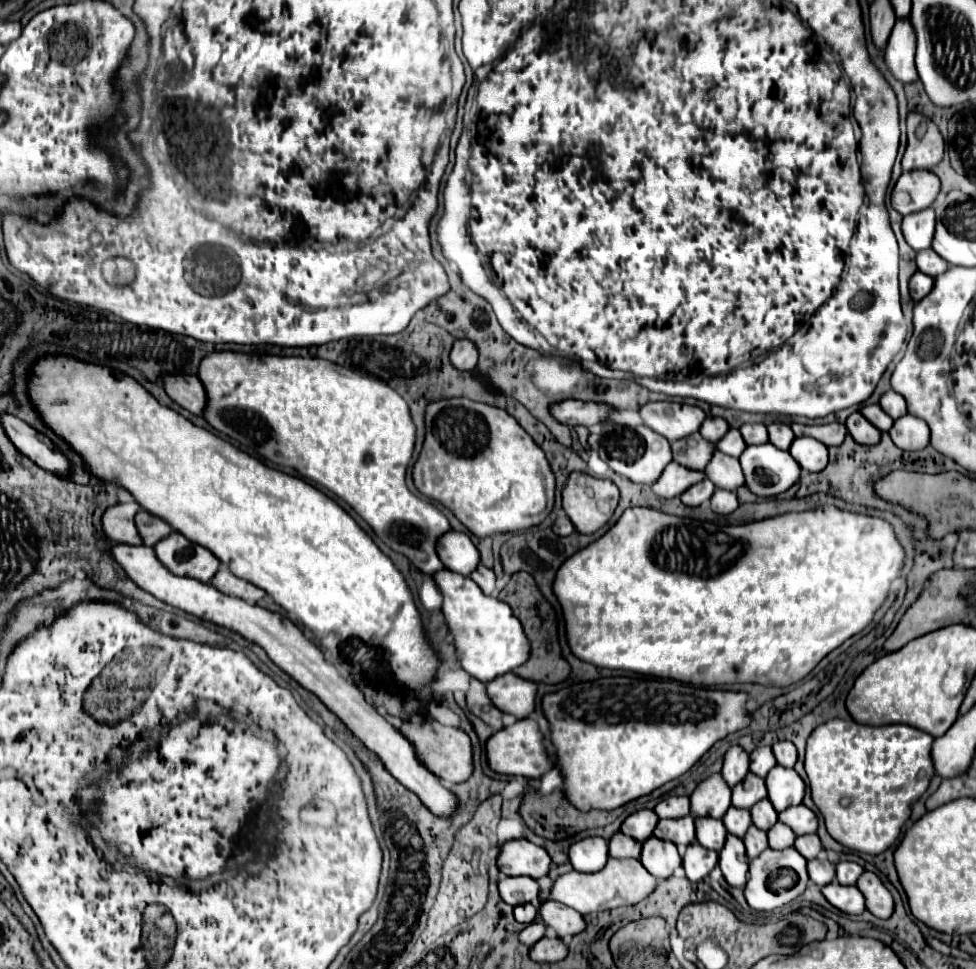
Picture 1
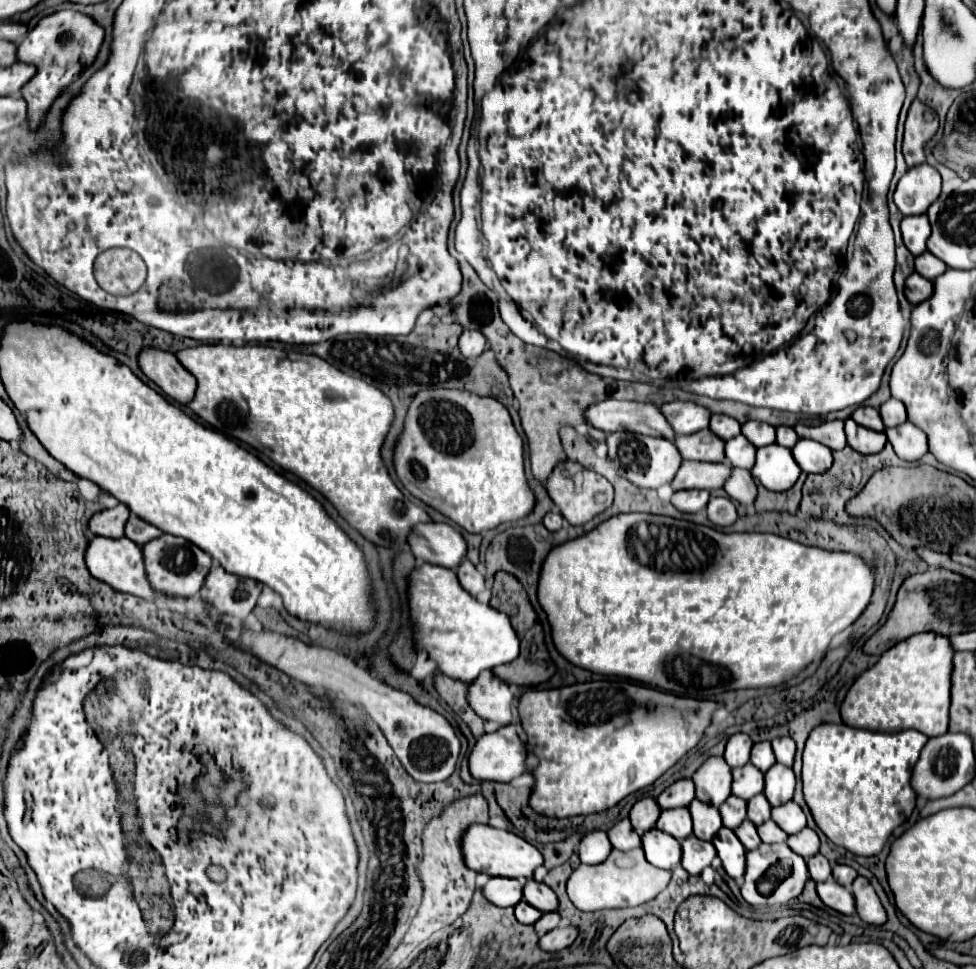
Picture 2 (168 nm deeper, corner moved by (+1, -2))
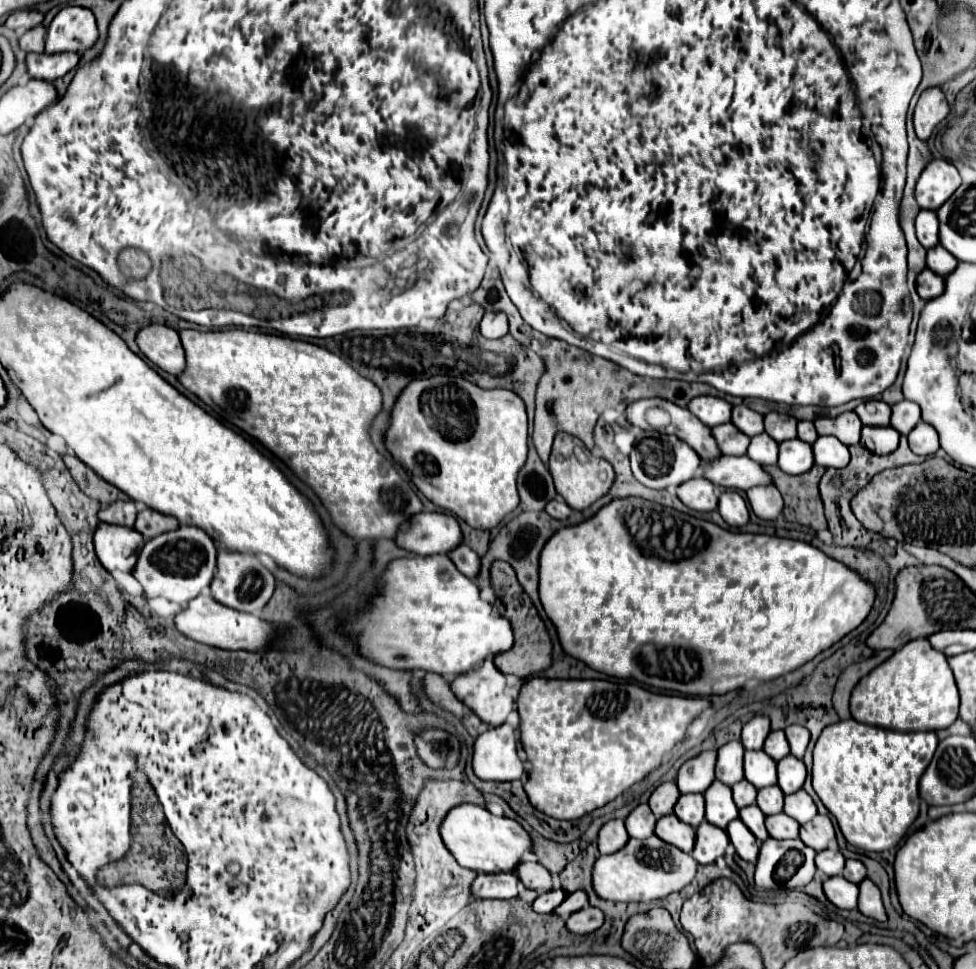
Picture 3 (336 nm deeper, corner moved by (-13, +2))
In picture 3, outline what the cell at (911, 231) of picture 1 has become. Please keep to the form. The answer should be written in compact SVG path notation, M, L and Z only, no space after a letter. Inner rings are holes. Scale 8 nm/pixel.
M920 211L916 217L916 237L930 249L938 245L938 217L934 211Z

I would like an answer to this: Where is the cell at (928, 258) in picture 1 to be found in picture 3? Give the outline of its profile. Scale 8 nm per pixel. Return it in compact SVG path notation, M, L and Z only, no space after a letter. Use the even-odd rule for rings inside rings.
M936 245L934 249L928 249L926 263L928 263L928 269L938 273L940 277L946 277L954 271L954 267L958 265L958 259L950 257L950 253L946 253L946 249L942 249L942 245Z

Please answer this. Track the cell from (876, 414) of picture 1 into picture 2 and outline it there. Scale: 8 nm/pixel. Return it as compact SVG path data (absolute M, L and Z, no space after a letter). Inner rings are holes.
M858 407L858 409L852 413L852 419L854 419L858 425L864 425L864 427L868 427L868 429L884 431L882 417L880 417L878 409L874 409L874 407Z

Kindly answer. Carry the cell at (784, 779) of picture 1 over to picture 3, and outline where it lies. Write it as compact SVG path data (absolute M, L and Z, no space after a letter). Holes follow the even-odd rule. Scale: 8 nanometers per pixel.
M788 755L782 761L778 761L778 785L784 791L784 795L790 795L802 789L804 779L806 779L806 767L802 759Z

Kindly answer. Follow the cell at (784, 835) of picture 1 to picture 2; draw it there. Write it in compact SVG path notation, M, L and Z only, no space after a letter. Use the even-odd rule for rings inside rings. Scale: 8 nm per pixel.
M766 821L764 825L758 827L758 835L764 843L784 843L788 839L788 835L774 823L774 821Z

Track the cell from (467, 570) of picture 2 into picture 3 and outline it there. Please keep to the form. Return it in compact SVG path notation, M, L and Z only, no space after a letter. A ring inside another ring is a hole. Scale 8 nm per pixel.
M458 545L458 549L452 549L448 553L450 561L456 565L456 569L460 573L464 573L470 579L476 579L478 571L480 571L480 557L466 545Z

